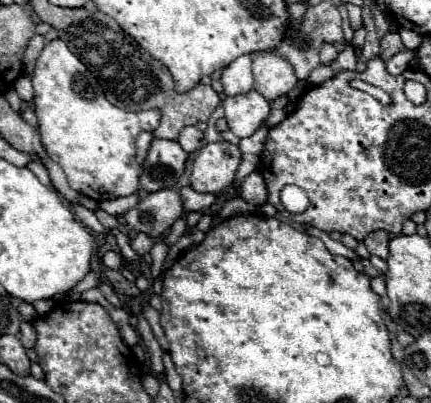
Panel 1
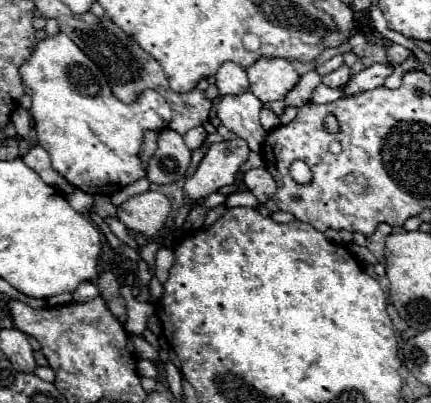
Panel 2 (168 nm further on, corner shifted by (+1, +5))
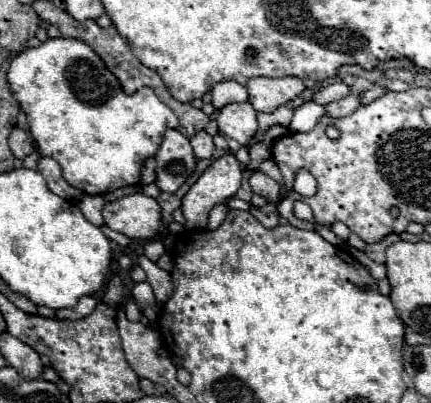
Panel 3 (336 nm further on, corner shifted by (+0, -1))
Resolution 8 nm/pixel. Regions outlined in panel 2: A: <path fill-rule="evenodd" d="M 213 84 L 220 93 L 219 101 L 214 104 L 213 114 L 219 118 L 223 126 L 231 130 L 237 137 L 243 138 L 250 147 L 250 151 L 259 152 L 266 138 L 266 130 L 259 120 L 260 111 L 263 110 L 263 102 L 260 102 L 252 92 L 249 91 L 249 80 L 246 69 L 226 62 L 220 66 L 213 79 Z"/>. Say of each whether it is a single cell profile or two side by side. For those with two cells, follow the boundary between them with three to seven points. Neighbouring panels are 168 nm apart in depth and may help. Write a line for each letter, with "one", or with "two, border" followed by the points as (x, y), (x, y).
A: two, border (248, 91), (222, 95), (220, 97)

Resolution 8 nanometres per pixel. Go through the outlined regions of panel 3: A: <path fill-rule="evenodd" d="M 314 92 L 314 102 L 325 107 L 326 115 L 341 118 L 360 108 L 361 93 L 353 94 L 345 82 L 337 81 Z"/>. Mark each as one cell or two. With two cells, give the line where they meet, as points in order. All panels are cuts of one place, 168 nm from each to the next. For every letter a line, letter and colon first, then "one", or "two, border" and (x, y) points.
A: two, border (351, 92), (337, 99), (324, 106)

